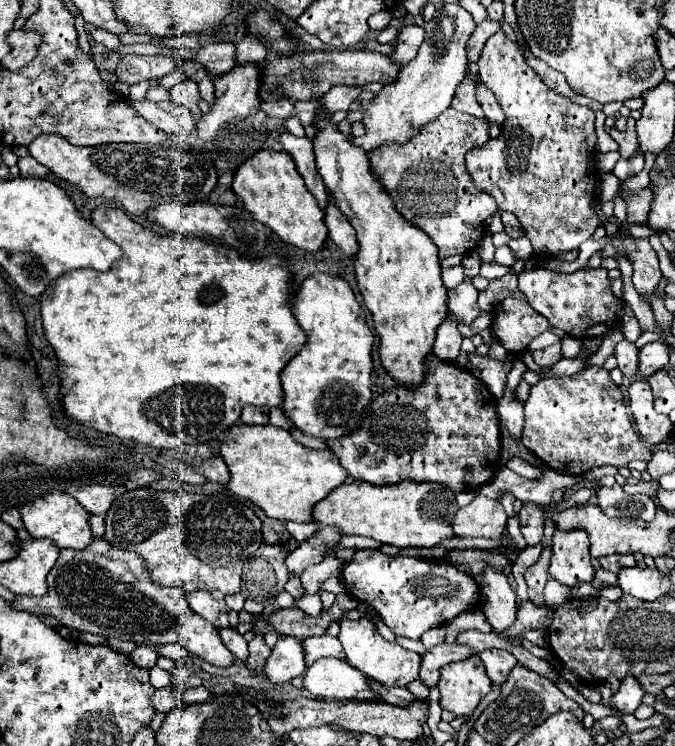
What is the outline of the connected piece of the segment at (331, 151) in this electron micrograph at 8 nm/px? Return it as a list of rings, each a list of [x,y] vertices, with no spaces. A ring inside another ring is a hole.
[[[319,118],[317,124],[319,134],[313,138],[315,146],[315,158],[317,158],[317,172],[321,174],[329,194],[335,200],[335,206],[343,210],[347,220],[357,232],[359,252],[355,256],[355,276],[357,276],[357,288],[363,296],[365,306],[373,314],[373,326],[379,334],[379,358],[387,374],[405,388],[415,388],[423,384],[427,376],[425,360],[433,350],[435,332],[439,324],[447,318],[447,288],[441,280],[441,264],[437,258],[437,248],[431,242],[431,238],[409,224],[393,206],[393,200],[387,192],[383,192],[381,184],[373,178],[369,158],[367,154],[353,146],[349,142],[351,136],[345,136],[337,130],[337,124],[331,122],[331,118]]]

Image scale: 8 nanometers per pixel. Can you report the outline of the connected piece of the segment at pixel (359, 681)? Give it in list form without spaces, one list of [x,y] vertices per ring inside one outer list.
[[[323,658],[307,668],[303,676],[305,688],[327,700],[375,700],[375,692],[367,688],[367,676],[345,660]]]

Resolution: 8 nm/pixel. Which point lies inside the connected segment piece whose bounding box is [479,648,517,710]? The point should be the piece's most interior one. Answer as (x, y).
(498, 663)

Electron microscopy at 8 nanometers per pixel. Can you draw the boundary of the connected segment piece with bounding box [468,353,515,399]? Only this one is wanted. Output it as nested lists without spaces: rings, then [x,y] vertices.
[[[468,353],[472,365],[478,367],[483,377],[482,382],[488,387],[492,395],[499,399],[503,396],[507,374],[512,368],[515,357],[508,357],[505,361],[491,359],[488,356],[480,356],[476,353]]]

